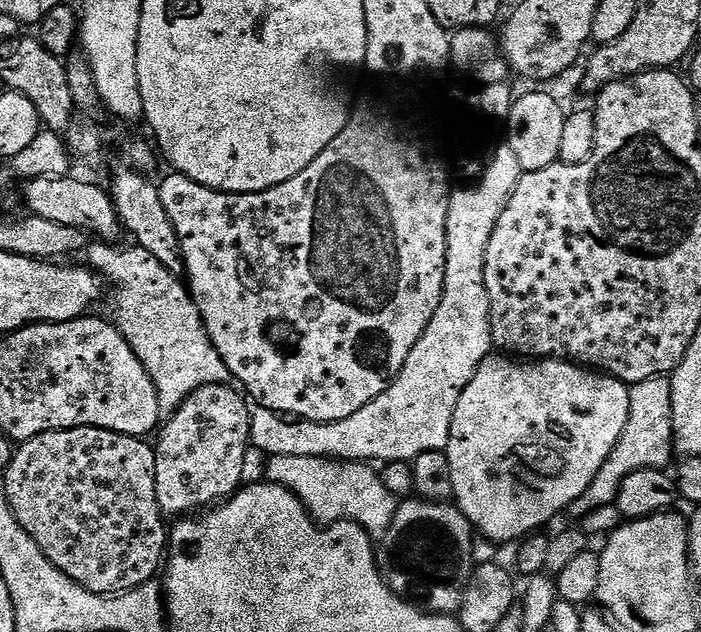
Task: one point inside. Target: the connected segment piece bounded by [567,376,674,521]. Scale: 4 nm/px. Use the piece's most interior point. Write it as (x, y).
(646, 443)

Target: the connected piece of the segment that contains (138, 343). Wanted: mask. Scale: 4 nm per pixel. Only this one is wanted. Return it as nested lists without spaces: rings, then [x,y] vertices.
[[[103,241],[89,243],[84,256],[87,265],[103,279],[107,278],[116,286],[116,314],[113,318],[116,328],[129,342],[131,349],[137,354],[139,361],[150,374],[151,381],[158,393],[158,406],[161,417],[167,418],[176,412],[178,406],[202,385],[228,384],[231,381],[229,368],[222,362],[217,348],[209,340],[204,329],[200,312],[192,300],[187,285],[174,273],[163,266],[158,258],[148,250],[135,244],[119,250],[119,245]]]

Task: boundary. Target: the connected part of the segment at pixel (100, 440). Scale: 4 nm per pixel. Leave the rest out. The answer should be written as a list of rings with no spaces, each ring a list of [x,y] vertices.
[[[71,428],[70,430],[47,432],[23,441],[13,451],[11,462],[2,472],[2,483],[6,486],[6,498],[10,502],[10,510],[14,514],[14,518],[18,518],[22,530],[26,530],[26,534],[30,534],[30,538],[34,538],[34,542],[38,542],[42,554],[46,554],[46,558],[54,566],[58,566],[58,570],[62,570],[62,574],[66,574],[71,580],[78,582],[78,586],[99,596],[119,596],[121,592],[129,592],[146,582],[156,580],[166,560],[170,532],[166,524],[164,528],[166,517],[160,511],[156,497],[156,449],[151,443],[147,444],[148,442],[147,439],[139,436],[127,436],[101,428]]]

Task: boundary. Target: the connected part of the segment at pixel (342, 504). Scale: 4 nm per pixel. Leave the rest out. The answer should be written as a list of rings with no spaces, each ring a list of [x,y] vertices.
[[[278,456],[267,461],[267,483],[277,484],[290,490],[304,504],[309,516],[321,526],[341,524],[344,520],[354,522],[367,530],[373,538],[383,538],[388,535],[390,526],[394,522],[394,514],[398,507],[398,498],[382,486],[379,471],[371,463],[353,462],[351,460],[327,460],[322,458],[298,458],[297,456]]]

